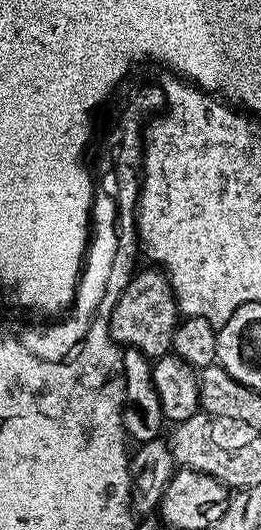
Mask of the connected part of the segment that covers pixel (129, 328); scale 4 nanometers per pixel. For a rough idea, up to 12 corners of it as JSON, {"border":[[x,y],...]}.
{"border":[[139,268],[108,320],[119,346],[171,352],[180,314],[170,278]]}

